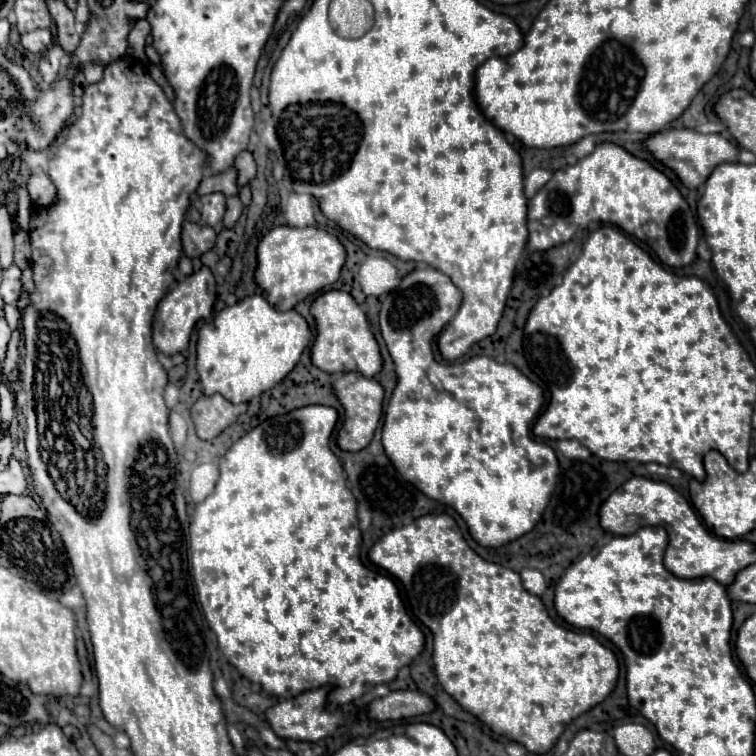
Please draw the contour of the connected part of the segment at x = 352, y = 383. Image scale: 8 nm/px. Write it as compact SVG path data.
M342 373L342 375L334 377L332 389L334 389L336 399L344 407L344 419L342 419L342 427L338 429L336 445L344 451L360 451L370 443L370 439L378 427L378 421L382 415L384 391L378 381L362 377L360 373Z

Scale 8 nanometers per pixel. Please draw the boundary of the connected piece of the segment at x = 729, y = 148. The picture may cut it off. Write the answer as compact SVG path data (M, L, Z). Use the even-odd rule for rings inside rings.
M666 127L666 129L646 137L642 147L646 151L650 151L662 165L672 169L678 175L680 183L690 189L700 187L716 165L720 165L724 161L736 161L736 145L732 145L728 139L724 139L720 135L702 135L694 129Z

